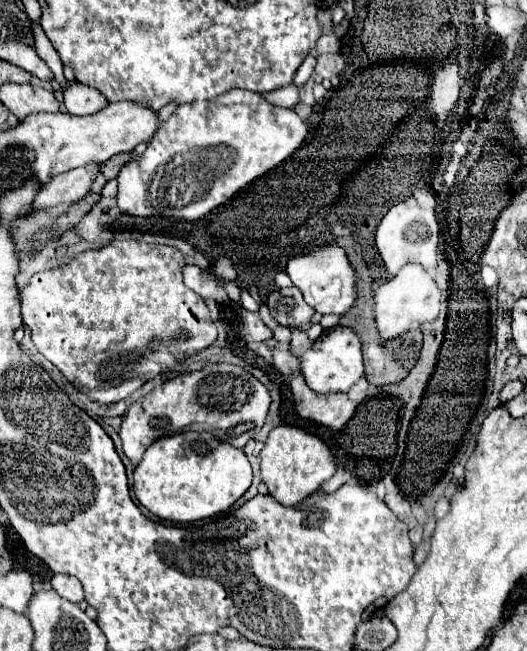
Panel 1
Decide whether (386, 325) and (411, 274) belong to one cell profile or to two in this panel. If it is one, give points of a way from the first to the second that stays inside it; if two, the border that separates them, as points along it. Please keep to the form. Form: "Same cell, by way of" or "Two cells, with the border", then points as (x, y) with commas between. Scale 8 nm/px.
Same cell, by way of (394, 300)

